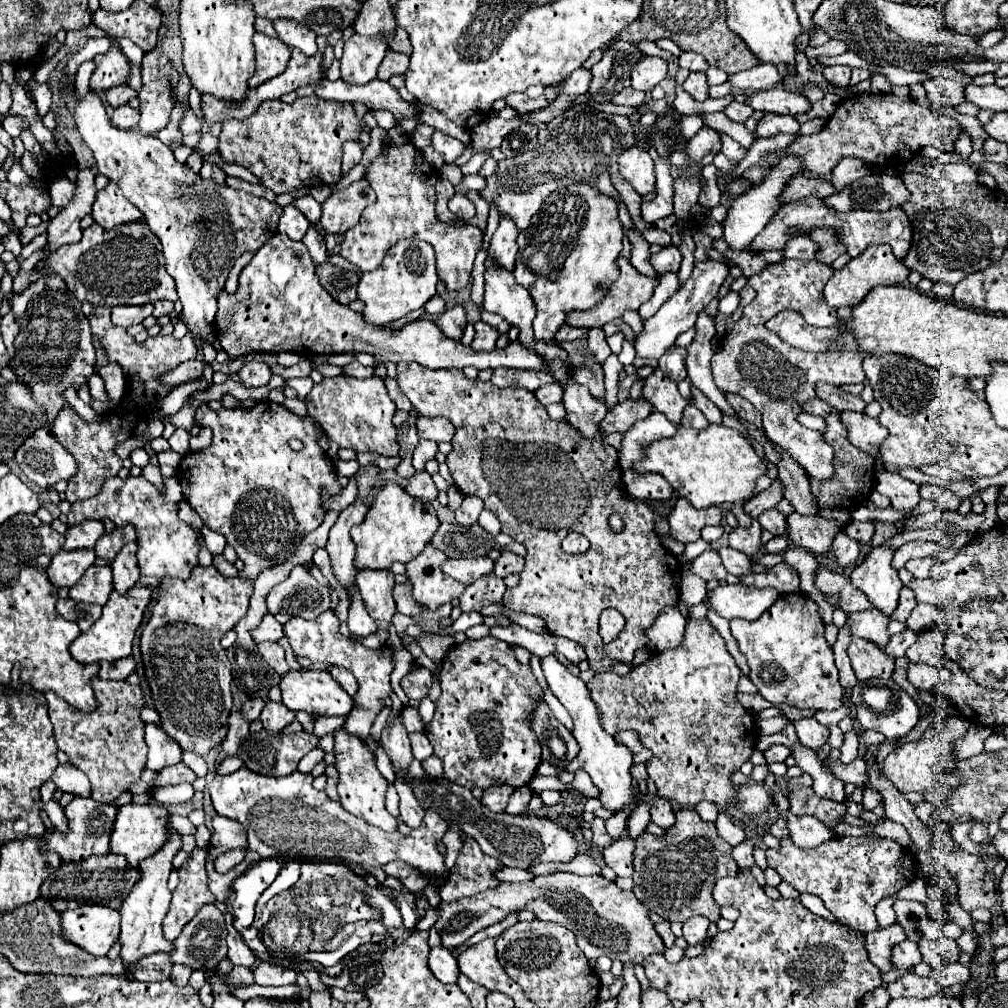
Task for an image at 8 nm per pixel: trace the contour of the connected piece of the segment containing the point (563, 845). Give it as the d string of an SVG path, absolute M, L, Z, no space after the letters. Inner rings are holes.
M411 761L405 779L409 787L415 791L417 801L423 809L441 813L445 821L455 825L461 833L475 839L483 853L501 859L507 867L515 869L529 869L539 863L569 863L577 855L577 839L575 833L559 827L557 823L549 821L547 817L535 817L535 815L509 815L509 813L493 813L481 805L479 799L471 795L467 787L453 785L445 779L431 777L423 771L421 761Z

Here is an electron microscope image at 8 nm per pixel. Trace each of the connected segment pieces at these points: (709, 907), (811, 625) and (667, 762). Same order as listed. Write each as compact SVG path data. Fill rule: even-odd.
M677 811L677 823L665 837L643 833L633 849L633 881L635 897L649 911L675 911L675 921L685 921L693 915L703 915L709 921L719 921L719 905L713 901L713 885L721 877L735 877L739 865L731 855L733 847L723 841L715 823L703 821L697 811Z
M805 593L783 595L757 621L733 619L729 627L731 635L737 639L739 651L747 657L751 667L749 679L767 701L773 705L787 703L797 709L839 709L843 705L833 649L825 641L817 603ZM777 669L783 669L781 679L777 679Z
M689 617L685 639L679 647L653 653L645 663L633 667L625 677L619 677L615 673L597 673L587 683L587 687L591 691L591 699L597 703L601 723L607 733L633 729L641 735L643 745L653 751L653 757L645 767L647 775L655 781L659 797L677 801L681 807L695 807L701 801L711 801L715 805L721 805L733 819L745 821L751 815L765 813L771 797L765 787L735 789L729 779L731 773L739 771L739 767L749 759L757 739L753 715L735 699L739 677L741 671L735 665L735 659L729 655L723 637L709 623L709 619Z

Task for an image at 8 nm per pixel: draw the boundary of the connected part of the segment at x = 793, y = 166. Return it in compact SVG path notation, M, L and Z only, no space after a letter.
M785 157L785 159L769 173L769 177L767 177L761 185L749 189L747 193L739 195L739 197L733 201L733 205L731 205L731 209L729 209L729 215L727 215L727 219L725 219L725 223L723 223L723 239L725 239L733 249L745 249L745 247L749 247L749 243L757 237L757 233L763 231L763 227L767 225L767 221L781 209L781 203L779 203L781 191L785 189L787 181L789 181L791 177L795 177L797 173L801 173L801 161L799 161L797 157Z

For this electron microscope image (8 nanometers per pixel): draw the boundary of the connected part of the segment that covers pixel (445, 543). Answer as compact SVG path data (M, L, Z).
M441 523L439 529L437 529L437 533L431 537L429 543L433 547L441 549L447 557L481 557L481 555L487 555L495 547L493 535L491 533L485 533L479 525L461 527L457 523Z

